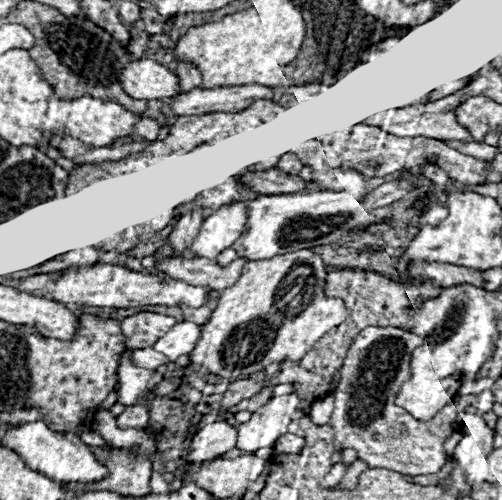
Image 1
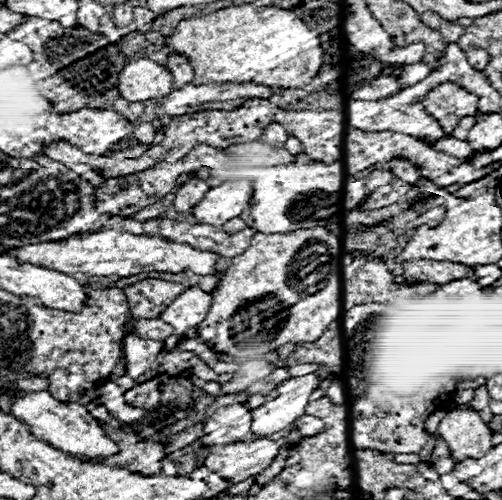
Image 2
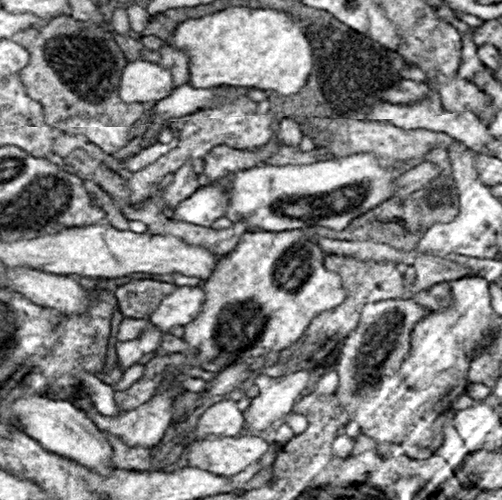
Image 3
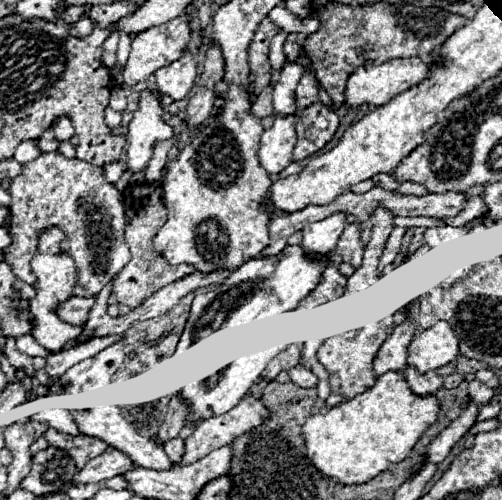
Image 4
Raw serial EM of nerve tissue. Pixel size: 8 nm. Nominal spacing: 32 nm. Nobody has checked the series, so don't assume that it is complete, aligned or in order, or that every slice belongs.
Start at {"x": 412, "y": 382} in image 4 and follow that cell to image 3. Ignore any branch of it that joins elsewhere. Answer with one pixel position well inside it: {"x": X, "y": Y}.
{"x": 176, "y": 61}

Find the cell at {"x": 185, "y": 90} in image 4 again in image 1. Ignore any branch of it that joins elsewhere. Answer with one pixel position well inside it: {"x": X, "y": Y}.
{"x": 216, "y": 437}

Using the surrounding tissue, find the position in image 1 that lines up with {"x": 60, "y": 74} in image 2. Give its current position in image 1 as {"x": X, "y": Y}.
{"x": 61, "y": 60}

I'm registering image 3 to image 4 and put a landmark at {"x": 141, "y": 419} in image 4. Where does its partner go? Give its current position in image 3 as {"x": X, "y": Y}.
{"x": 446, "y": 191}

